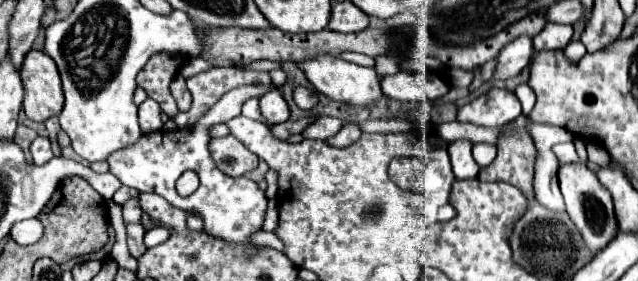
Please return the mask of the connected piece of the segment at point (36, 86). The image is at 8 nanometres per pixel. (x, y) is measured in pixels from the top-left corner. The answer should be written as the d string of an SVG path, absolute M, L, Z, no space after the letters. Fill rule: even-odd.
M39 50L27 52L21 78L25 88L23 110L27 118L35 122L45 122L51 116L57 116L63 108L63 88L59 70L53 60Z

